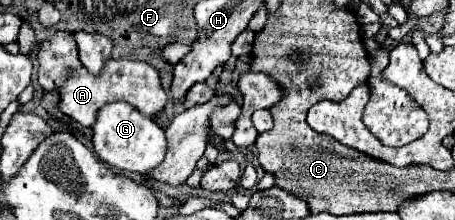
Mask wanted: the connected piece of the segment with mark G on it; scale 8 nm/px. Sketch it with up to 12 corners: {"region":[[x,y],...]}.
{"region":[[129,103],[97,111],[93,149],[145,175],[167,151],[165,131]]}

